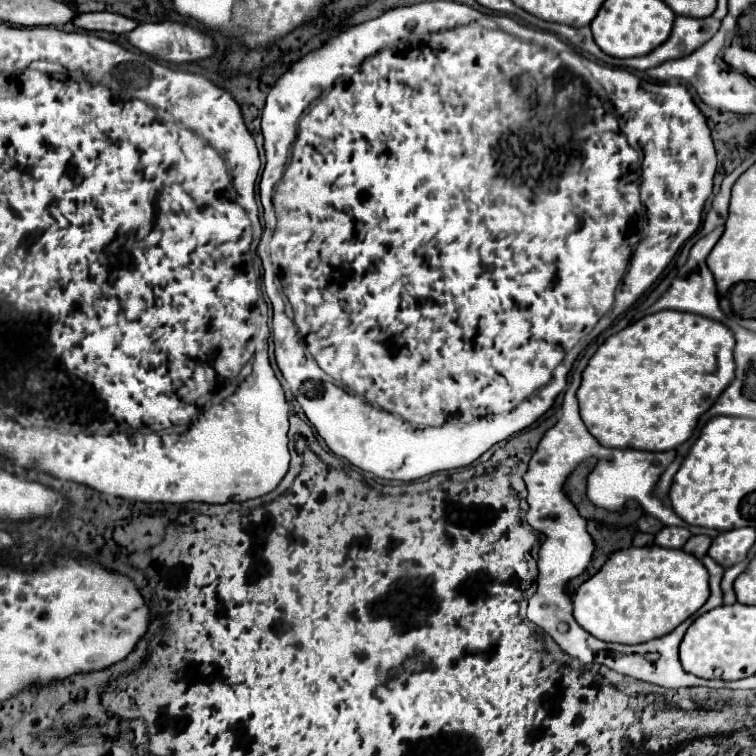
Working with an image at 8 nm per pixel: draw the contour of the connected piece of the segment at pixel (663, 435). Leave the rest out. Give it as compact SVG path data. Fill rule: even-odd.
M663 310L641 318L639 322L607 338L583 370L577 400L587 430L609 448L665 452L683 444L693 434L699 416L715 404L719 394L735 378L733 348L733 332L725 324L699 314Z

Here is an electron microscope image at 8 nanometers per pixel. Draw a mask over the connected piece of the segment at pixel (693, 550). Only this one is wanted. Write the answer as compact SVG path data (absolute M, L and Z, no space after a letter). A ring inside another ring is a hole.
M693 536L691 540L687 540L687 544L683 546L683 550L701 560L707 554L709 546L711 546L711 538L709 536Z

